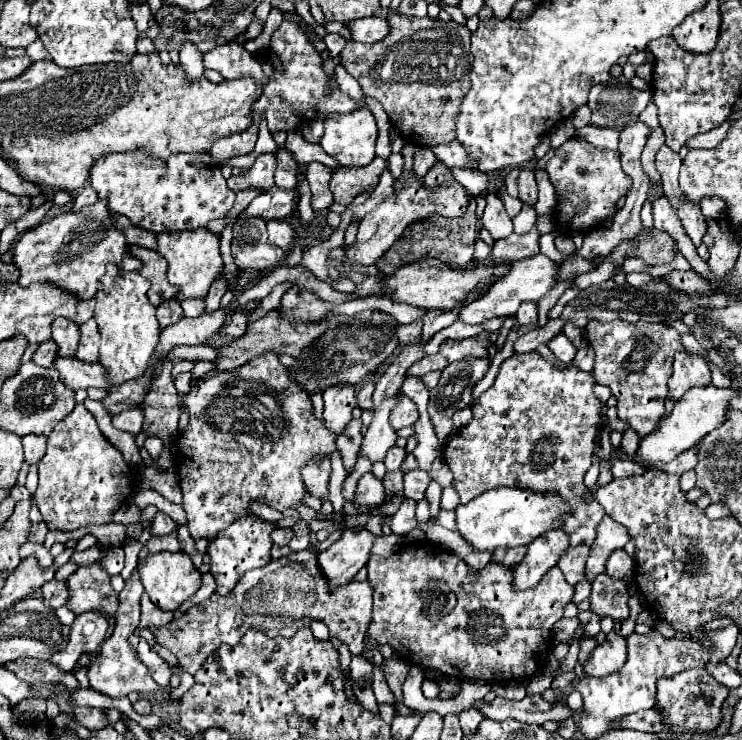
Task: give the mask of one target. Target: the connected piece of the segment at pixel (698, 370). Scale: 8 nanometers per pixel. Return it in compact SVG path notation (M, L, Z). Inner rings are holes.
M675 352L673 356L673 376L669 378L669 396L665 400L665 410L669 412L675 402L695 386L711 384L711 368L707 360L693 352Z

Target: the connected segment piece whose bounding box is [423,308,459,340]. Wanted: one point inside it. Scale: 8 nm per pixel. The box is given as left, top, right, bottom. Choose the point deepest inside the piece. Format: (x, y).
(434, 320)

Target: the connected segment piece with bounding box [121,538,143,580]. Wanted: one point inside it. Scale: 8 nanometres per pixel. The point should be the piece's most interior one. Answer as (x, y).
(132, 548)

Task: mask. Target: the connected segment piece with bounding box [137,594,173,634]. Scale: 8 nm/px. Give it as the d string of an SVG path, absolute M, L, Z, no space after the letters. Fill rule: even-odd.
M143 594L143 596L141 596L141 622L139 622L139 626L137 626L137 634L139 634L141 630L149 628L149 626L161 628L161 626L169 624L171 618L173 618L171 612L165 612L165 610L157 608L157 606L149 600L149 596Z

